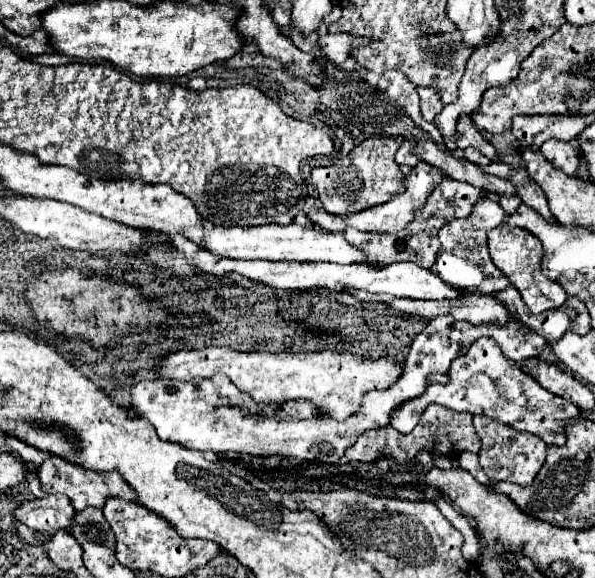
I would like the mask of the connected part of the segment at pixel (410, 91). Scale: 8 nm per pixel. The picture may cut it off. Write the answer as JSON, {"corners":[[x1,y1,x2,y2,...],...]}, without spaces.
{"corners":[[389,70,379,78,377,84,387,96,391,96,405,112,407,116,411,116,415,120,415,124,423,130,427,130,427,134,437,143,438,146,444,148,443,138,435,127,435,123,427,122,421,116,421,108,419,108,419,94,417,94,417,86,411,84,405,76,401,76,401,72,397,70]]}

